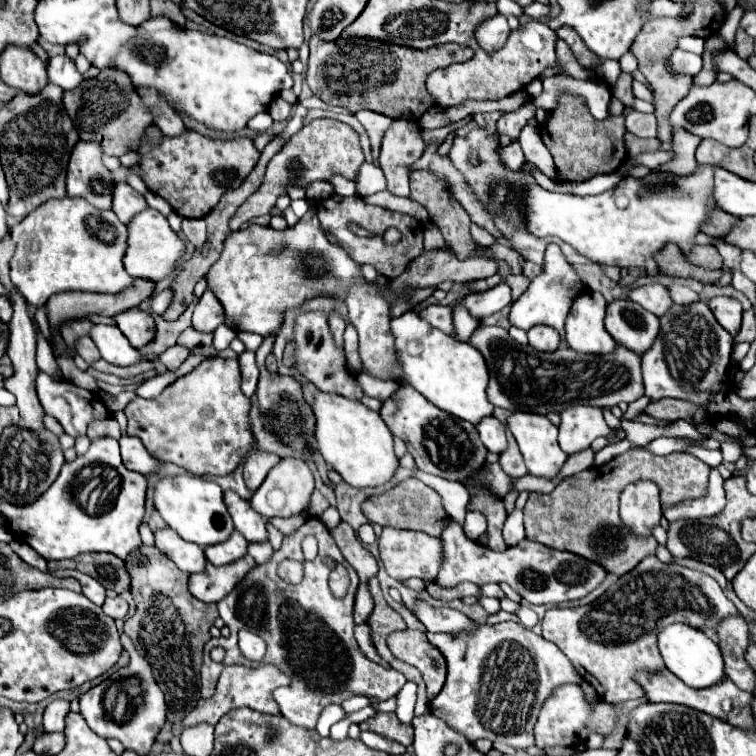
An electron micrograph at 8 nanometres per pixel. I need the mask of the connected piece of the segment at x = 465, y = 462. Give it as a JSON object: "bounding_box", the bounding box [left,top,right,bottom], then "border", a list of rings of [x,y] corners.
{"bounding_box":[386,386,486,480],"border":[[[400,386],[392,396],[394,404],[392,418],[386,418],[390,432],[406,442],[408,452],[420,470],[442,476],[446,480],[462,480],[474,474],[486,462],[486,448],[472,424],[460,420],[448,412],[442,412],[432,402],[428,402],[412,386]]]}

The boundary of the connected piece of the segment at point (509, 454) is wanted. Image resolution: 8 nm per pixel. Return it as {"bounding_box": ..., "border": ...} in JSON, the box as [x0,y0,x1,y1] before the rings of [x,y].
{"bounding_box":[500,434,528,478],"border":[[[508,434],[508,448],[504,450],[504,454],[500,454],[500,466],[504,468],[504,472],[508,476],[514,476],[514,478],[520,478],[520,476],[528,474],[524,458],[520,456],[518,444],[516,444],[516,440],[510,434]]]}

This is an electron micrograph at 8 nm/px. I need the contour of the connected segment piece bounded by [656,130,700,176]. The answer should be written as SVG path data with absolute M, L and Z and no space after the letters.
M676 130L672 136L674 158L670 162L658 166L656 172L672 174L672 176L688 176L688 174L696 172L698 164L694 160L694 152L696 152L698 144L700 144L698 136L692 136L690 132L684 132L684 130Z

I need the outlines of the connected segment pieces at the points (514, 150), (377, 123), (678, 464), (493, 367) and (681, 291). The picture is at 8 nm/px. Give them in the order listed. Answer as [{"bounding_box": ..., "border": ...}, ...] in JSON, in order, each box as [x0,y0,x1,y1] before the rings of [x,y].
[{"bounding_box":[500,142,526,170],"border":[[[518,142],[510,144],[508,148],[502,148],[502,150],[500,150],[500,154],[504,156],[504,164],[506,164],[510,170],[520,170],[520,168],[522,168],[522,164],[526,162],[524,152],[522,152],[522,148],[520,148],[520,144],[518,144]]]},{"bounding_box":[354,110,392,160],"border":[[[360,110],[354,114],[358,118],[358,122],[364,126],[364,130],[368,132],[370,144],[372,144],[372,158],[376,160],[381,151],[382,136],[386,132],[386,128],[390,128],[392,118],[384,118],[378,112],[370,112],[370,110]]]},{"bounding_box":[524,448,710,576],"border":[[[632,448],[608,464],[584,470],[570,478],[564,478],[550,494],[530,492],[524,506],[526,538],[546,544],[556,550],[574,552],[586,560],[598,562],[608,574],[622,576],[630,572],[644,556],[652,556],[658,542],[654,538],[632,536],[626,532],[618,516],[618,496],[628,482],[654,480],[660,489],[662,509],[686,500],[700,498],[706,494],[710,466],[690,454],[668,454],[658,456],[644,448]]]},{"bounding_box":[468,326,644,412],"border":[[[478,326],[468,340],[486,360],[490,372],[488,400],[494,406],[510,412],[564,412],[570,406],[588,404],[600,408],[612,408],[620,402],[634,402],[644,396],[640,356],[622,344],[616,344],[616,352],[610,354],[582,354],[572,348],[556,348],[554,352],[536,352],[530,344],[522,346],[512,342],[508,330],[498,326]]]},{"bounding_box":[666,284,698,304],"border":[[[668,284],[666,286],[670,296],[672,296],[672,302],[674,304],[692,304],[698,300],[698,294],[694,290],[690,290],[688,286],[682,286],[682,284]]]}]

